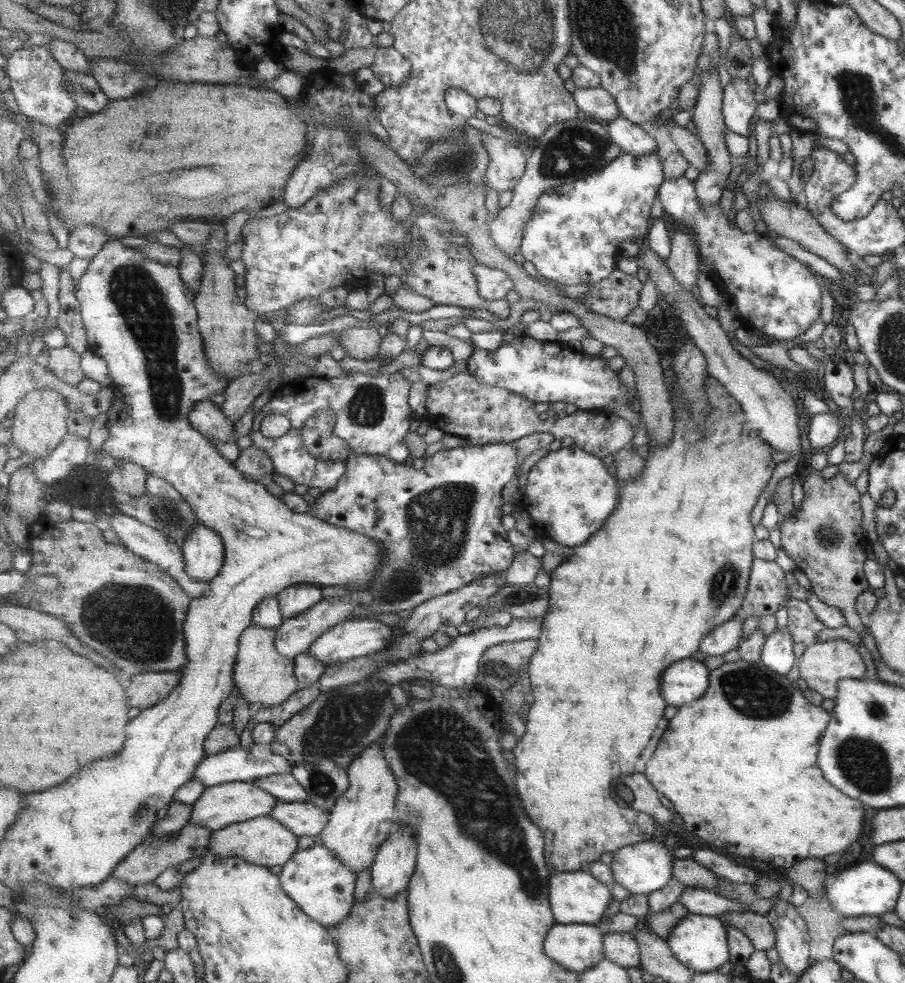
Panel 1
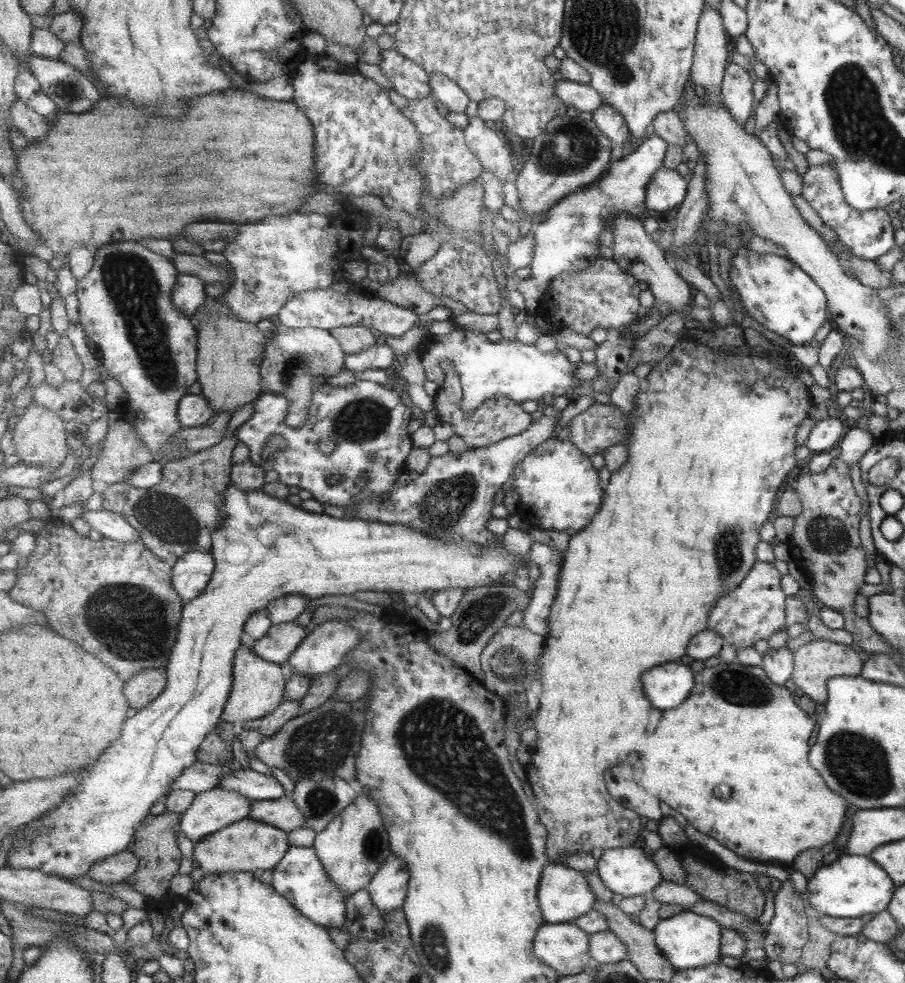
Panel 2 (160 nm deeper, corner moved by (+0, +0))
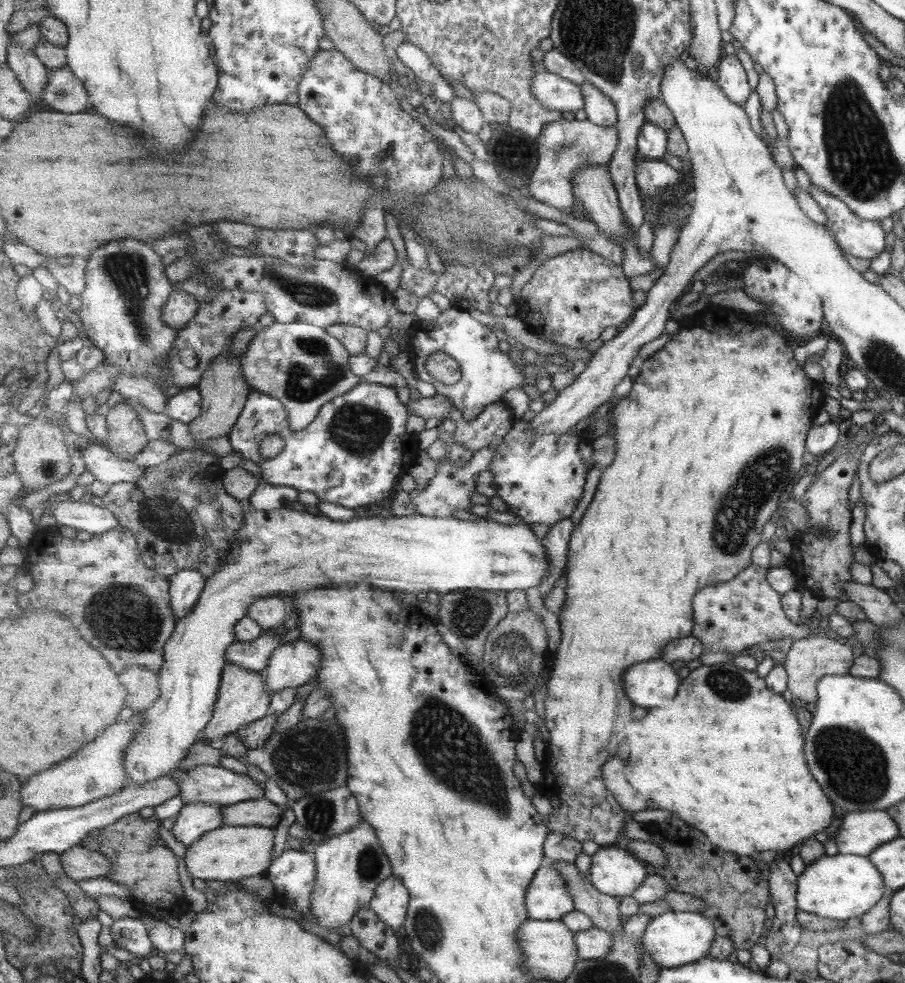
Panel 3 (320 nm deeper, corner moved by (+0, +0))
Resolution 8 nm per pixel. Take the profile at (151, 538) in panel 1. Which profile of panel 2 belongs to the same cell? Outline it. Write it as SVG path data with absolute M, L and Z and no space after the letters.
M104 508L100 511L83 513L81 518L90 525L91 529L96 530L103 537L119 542L139 541L143 543L137 529L116 512Z

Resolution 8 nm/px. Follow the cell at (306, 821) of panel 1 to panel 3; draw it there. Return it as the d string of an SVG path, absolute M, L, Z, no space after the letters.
M266 797L244 800L230 804L222 810L224 825L227 826L263 826L275 828L281 820L283 811Z

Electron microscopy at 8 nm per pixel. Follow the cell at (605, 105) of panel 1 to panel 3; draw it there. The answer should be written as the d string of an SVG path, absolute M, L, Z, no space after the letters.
M549 71L536 72L532 91L547 110L575 113L584 108L583 87Z

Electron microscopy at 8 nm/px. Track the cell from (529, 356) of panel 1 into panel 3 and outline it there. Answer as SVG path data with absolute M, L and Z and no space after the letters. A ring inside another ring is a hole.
M453 306L446 311L441 311L437 320L433 321L433 326L430 323L427 326L429 328L425 328L418 337L416 352L411 362L415 376L421 381L434 385L437 394L446 396L469 420L475 420L489 405L502 401L501 396L507 390L522 388L525 382L534 385L539 371L551 376L545 369L534 368L532 364L524 365L525 375L523 375L511 358L497 348L498 340L494 329L485 324L485 319L475 318L470 311L463 311ZM437 351L446 352L458 360L462 368L463 380L457 387L441 383L429 374L426 367L428 356Z

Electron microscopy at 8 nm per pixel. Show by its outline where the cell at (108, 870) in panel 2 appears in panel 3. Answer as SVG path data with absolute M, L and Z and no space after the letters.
M79 845L59 854L59 859L67 876L76 881L105 877L114 869L104 854Z

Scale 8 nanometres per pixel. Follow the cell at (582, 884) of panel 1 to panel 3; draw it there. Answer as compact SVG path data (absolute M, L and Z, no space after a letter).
M545 863L536 872L536 877L529 885L527 895L528 913L531 920L561 921L565 914L569 914L576 909L576 903L573 901L573 895L568 889L568 883L564 879L564 875L555 866L548 863Z

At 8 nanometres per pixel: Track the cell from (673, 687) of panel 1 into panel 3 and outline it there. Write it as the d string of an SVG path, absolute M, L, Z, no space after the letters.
M660 659L639 662L624 674L625 693L641 708L663 708L676 697L677 676Z

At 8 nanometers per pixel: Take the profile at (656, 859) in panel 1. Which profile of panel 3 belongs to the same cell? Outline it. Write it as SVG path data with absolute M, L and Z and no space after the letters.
M623 844L599 848L591 856L590 877L603 894L625 898L637 890L650 867L631 855Z

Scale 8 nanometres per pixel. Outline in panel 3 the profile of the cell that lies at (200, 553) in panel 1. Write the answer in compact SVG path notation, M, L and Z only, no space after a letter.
M182 570L170 579L172 609L179 620L191 614L200 601L206 578L200 570Z

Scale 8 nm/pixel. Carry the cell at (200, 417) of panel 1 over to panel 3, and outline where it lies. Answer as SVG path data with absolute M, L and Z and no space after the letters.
M197 387L175 391L168 400L167 413L171 418L191 424L202 411L202 394Z

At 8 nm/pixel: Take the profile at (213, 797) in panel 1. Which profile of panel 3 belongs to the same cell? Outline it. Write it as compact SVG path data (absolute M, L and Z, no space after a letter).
M206 802L185 805L176 816L172 835L188 849L199 842L205 833L224 826L224 808L220 804Z

